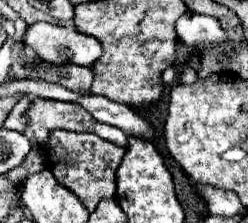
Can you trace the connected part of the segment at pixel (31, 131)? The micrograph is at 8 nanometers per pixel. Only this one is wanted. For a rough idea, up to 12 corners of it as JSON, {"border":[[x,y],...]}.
{"border":[[36,97],[24,135],[34,147],[50,131],[96,133],[126,147],[122,129],[98,123],[78,103]]}

